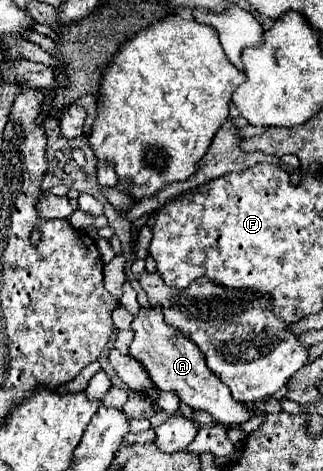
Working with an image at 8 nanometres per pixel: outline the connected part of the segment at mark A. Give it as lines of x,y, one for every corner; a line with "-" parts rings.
141,308
141,312
133,318
133,332
135,338
131,342
129,354
135,360
139,360
139,364
145,368
157,390
177,394
183,404
191,406
193,410
207,412
215,422
227,428
241,428
243,422
255,416
255,412
249,410
249,406
243,406
237,400
233,400
229,388
221,384
221,380
207,368
199,348
185,334
163,322
161,308

